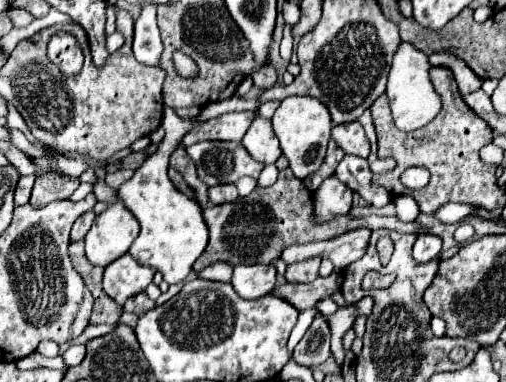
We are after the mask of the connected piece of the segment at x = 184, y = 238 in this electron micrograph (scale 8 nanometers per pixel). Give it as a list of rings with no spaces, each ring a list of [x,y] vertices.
[[[229,98],[229,100],[223,100],[223,102],[217,102],[217,104],[209,104],[209,106],[203,106],[201,112],[193,118],[181,118],[175,114],[173,108],[165,106],[163,108],[163,120],[161,120],[161,126],[165,128],[165,138],[163,142],[159,144],[157,152],[151,154],[145,164],[141,168],[135,170],[133,178],[127,180],[121,188],[119,188],[119,198],[123,200],[123,204],[133,212],[133,216],[139,220],[141,224],[141,232],[137,236],[137,240],[131,244],[129,248],[129,254],[145,264],[145,266],[151,266],[155,270],[159,270],[163,274],[163,280],[169,282],[169,284],[177,284],[181,280],[187,278],[187,274],[191,272],[193,268],[193,262],[203,254],[205,246],[207,246],[207,226],[203,222],[203,214],[201,214],[201,206],[175,190],[173,182],[169,180],[167,176],[167,170],[169,170],[169,154],[177,148],[179,140],[189,132],[193,130],[193,126],[201,124],[203,120],[209,120],[209,118],[215,118],[215,116],[221,116],[225,112],[237,112],[237,110],[257,110],[259,104],[257,104],[257,98],[251,98],[251,100],[245,100],[245,98]]]

